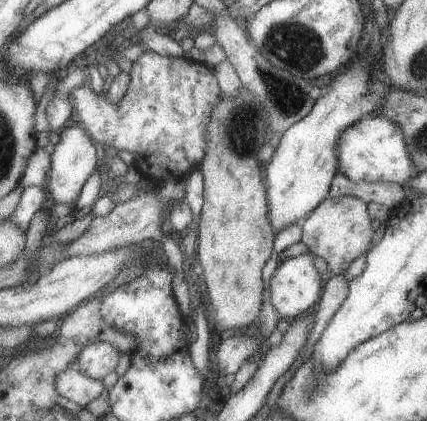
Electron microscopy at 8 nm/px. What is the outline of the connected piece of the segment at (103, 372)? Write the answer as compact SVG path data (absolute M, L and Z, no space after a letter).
M94 343L85 347L79 355L80 370L92 378L105 379L109 373L117 371L121 365L123 351L117 349L113 343Z

